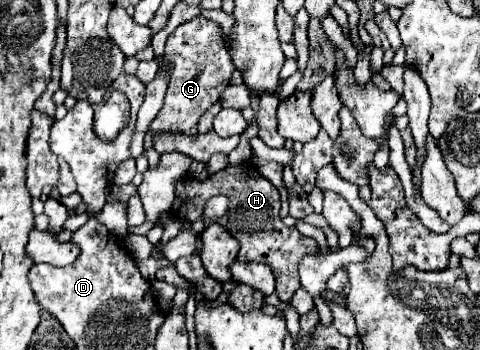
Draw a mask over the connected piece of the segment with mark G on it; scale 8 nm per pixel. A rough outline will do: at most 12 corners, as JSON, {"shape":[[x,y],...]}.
{"shape":[[202,16],[166,42],[174,60],[154,136],[198,134],[198,118],[236,70],[222,30]]}

